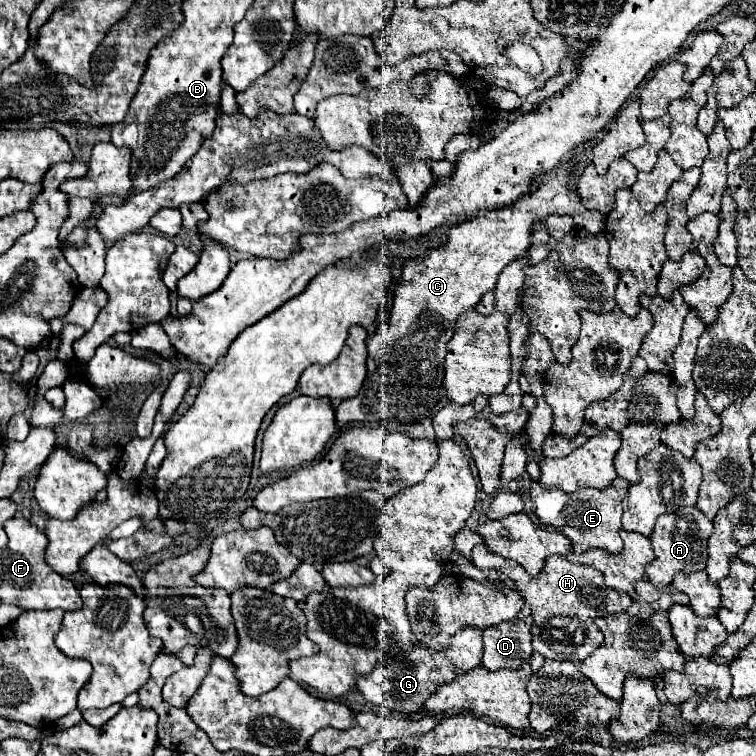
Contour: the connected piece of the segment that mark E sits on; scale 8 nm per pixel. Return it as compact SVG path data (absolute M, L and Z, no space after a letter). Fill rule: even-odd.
M616 477L608 487L604 489L592 489L592 487L580 487L576 493L564 493L558 489L544 489L538 485L538 481L532 481L530 487L530 503L532 511L540 519L540 523L556 525L562 535L566 535L572 541L572 547L576 553L582 553L584 549L604 549L608 553L620 553L622 541L620 541L620 517L622 517L622 499L628 491L628 481L622 477Z

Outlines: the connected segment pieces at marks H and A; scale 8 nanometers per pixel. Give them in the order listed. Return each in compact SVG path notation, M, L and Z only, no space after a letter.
M486 545L474 547L472 563L480 571L482 569L502 569L516 583L516 589L520 591L520 595L526 601L522 607L522 615L518 615L518 617L534 619L532 647L536 653L544 655L546 659L584 661L604 641L600 629L592 623L592 619L626 611L634 603L632 597L618 595L612 587L608 587L604 583L604 577L600 571L596 571L588 565L570 563L564 555L550 555L538 577L528 577L524 567L520 567L512 559L498 557L496 553L488 551Z
M684 507L682 511L660 515L650 535L656 559L646 565L646 577L656 585L668 585L674 573L678 571L692 573L704 569L708 561L706 541L710 535L712 535L712 521L698 507Z

